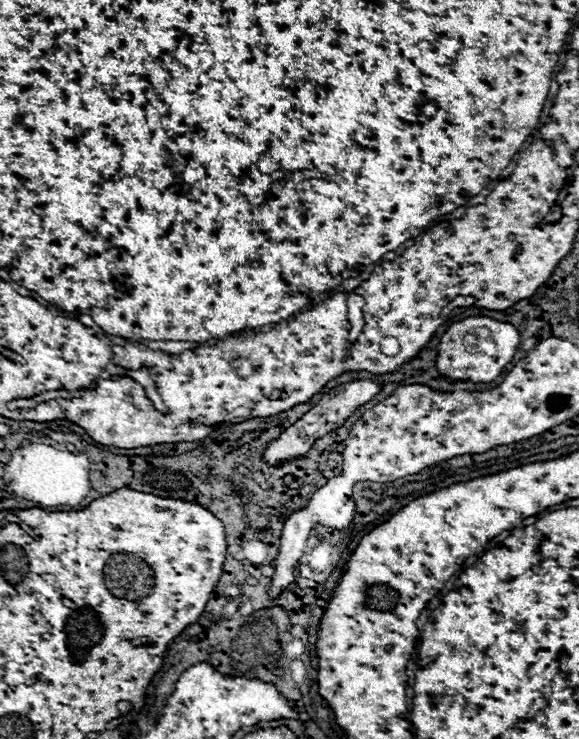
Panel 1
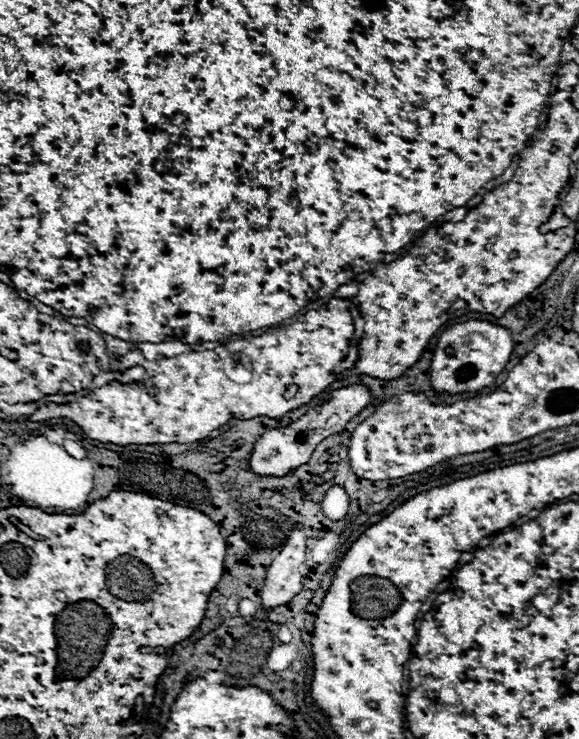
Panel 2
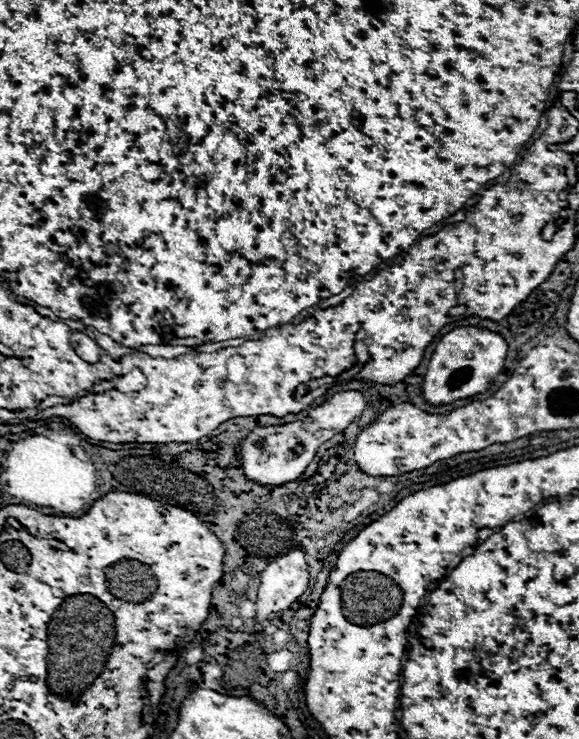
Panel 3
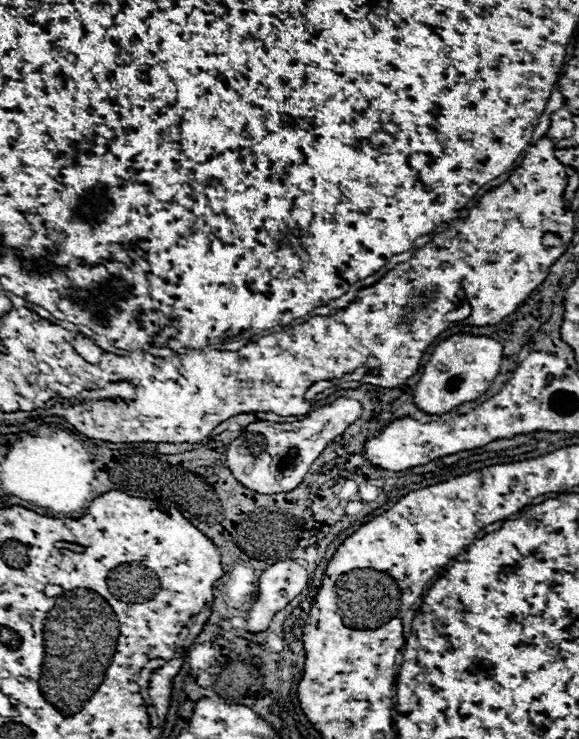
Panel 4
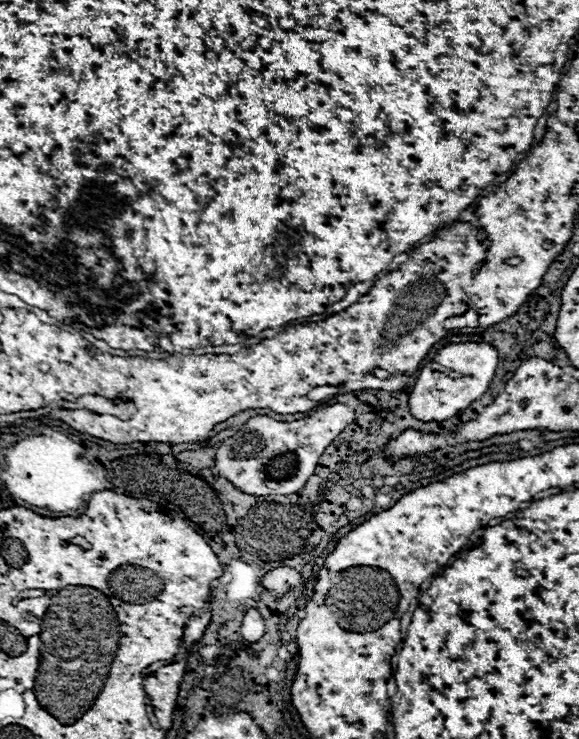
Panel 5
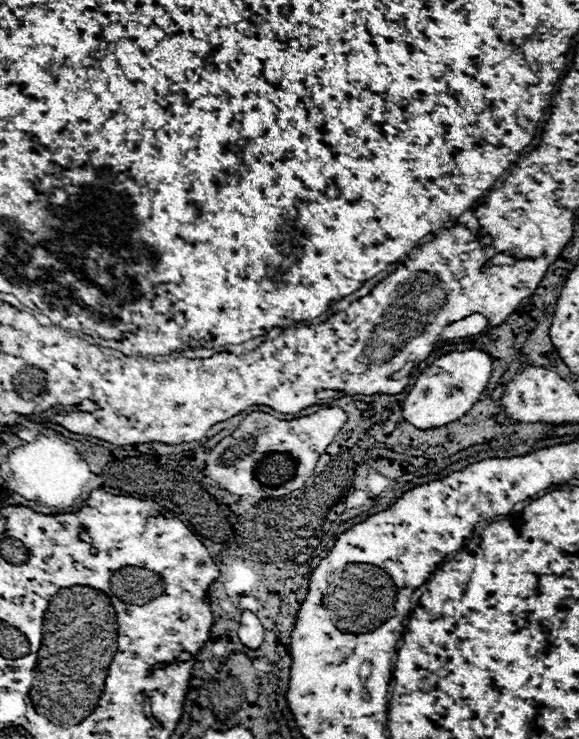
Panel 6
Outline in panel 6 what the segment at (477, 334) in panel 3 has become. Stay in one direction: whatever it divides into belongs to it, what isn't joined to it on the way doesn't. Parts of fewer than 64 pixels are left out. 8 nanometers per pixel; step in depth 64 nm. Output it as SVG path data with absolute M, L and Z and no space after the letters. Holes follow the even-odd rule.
M482 350L448 352L428 366L402 404L402 418L418 430L430 430L460 420L484 392L492 372L492 358Z

